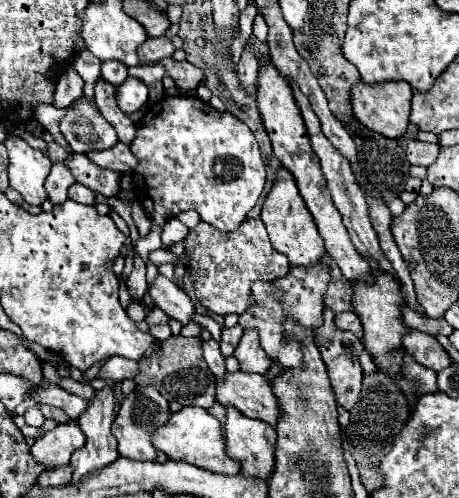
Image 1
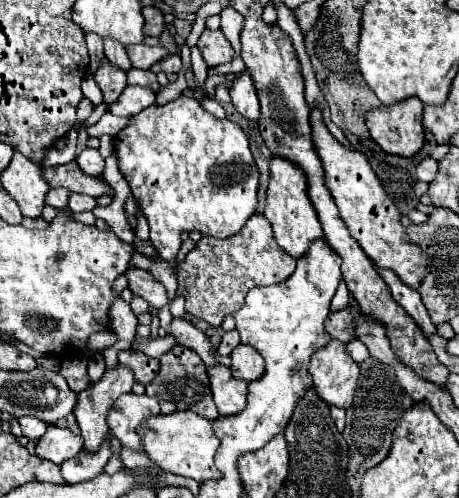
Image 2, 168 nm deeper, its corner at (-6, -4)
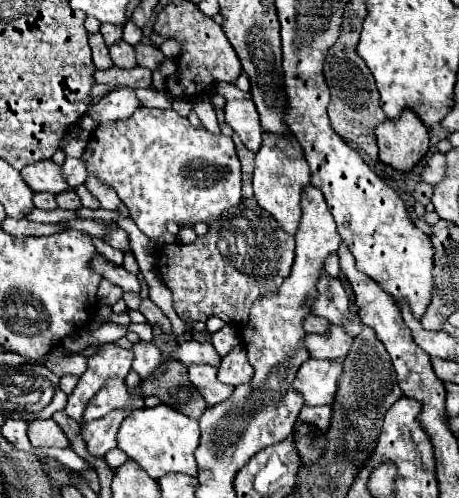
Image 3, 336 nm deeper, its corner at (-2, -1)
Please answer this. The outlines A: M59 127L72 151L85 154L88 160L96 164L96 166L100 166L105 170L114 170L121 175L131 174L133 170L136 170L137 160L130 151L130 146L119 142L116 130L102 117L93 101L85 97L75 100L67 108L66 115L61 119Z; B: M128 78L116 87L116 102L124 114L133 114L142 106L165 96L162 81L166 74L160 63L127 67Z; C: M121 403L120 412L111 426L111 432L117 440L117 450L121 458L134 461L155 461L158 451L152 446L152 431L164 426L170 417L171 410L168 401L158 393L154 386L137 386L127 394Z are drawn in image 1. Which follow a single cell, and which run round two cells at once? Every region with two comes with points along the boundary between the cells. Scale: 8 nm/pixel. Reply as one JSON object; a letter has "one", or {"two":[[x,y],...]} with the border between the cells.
{"A":{"two":[[118,140],[109,148],[93,149],[85,155]]},"B":{"two":[[128,75],[136,77],[148,88],[149,103]]},"C":"one"}

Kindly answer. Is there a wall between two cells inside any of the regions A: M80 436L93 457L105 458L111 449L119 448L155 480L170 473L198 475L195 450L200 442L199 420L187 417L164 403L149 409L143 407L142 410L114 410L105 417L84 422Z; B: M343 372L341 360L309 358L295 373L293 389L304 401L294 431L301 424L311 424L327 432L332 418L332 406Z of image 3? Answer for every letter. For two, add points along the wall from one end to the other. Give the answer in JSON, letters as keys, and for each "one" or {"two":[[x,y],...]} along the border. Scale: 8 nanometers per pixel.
{"A":{"two":[[130,411],[117,428],[115,434],[117,447]]},"B":{"two":[[304,406],[320,404],[329,404],[331,406]]}}

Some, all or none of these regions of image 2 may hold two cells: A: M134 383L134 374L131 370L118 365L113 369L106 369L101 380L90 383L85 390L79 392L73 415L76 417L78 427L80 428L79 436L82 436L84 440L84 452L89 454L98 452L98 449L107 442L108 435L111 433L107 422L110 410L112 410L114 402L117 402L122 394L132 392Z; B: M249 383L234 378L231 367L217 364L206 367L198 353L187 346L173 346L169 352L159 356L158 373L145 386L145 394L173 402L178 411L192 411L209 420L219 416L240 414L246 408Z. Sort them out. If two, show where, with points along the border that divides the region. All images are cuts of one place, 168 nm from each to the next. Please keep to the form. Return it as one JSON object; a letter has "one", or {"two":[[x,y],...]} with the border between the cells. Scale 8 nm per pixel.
{"A":"one","B":{"two":[[207,367],[206,373],[209,377],[210,393],[219,415]]}}

